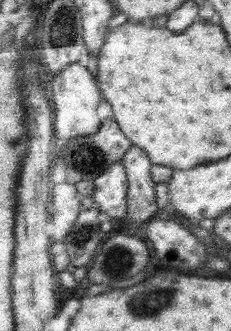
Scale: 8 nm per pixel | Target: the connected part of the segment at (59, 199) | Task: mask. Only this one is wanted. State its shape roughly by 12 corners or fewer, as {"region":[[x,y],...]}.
{"region":[[54,185],[48,232],[64,242],[85,208],[76,185]]}

